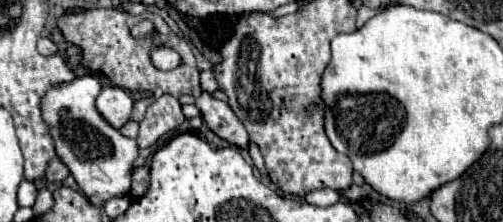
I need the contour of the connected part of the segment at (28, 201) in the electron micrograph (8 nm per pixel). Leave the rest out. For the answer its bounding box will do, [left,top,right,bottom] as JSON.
[18,180,38,206]

